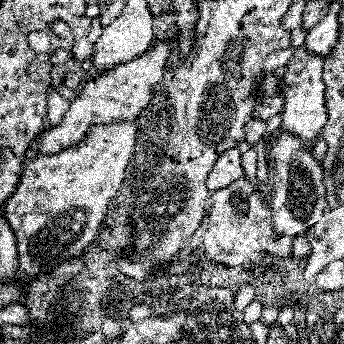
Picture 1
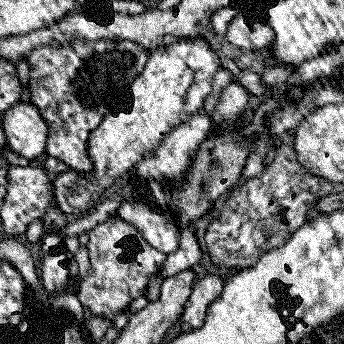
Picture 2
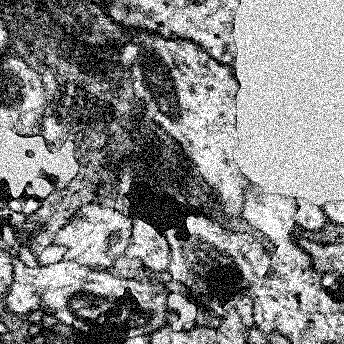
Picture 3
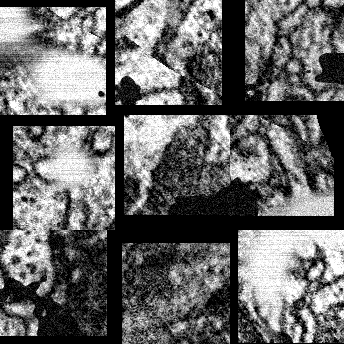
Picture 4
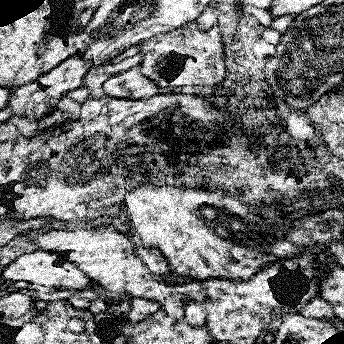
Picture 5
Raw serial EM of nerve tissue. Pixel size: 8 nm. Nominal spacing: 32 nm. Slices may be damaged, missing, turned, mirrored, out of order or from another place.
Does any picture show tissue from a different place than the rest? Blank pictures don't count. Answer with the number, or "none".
2

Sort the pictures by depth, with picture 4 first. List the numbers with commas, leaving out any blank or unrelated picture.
4, 3, 5, 1

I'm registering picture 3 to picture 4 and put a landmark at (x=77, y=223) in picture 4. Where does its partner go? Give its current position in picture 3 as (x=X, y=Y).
(x=190, y=57)

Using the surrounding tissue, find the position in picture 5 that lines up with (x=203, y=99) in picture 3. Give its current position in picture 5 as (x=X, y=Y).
(x=193, y=244)

